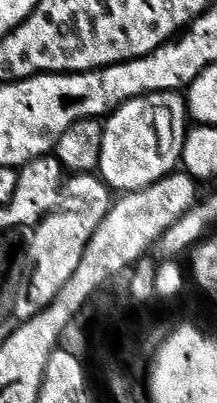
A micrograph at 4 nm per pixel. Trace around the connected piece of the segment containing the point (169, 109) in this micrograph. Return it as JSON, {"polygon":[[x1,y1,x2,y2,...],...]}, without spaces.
{"polygon":[[181,91,137,96,115,108,104,123,104,147,100,150,98,172,107,188,115,193,133,194,144,190,181,165,188,131,188,109]]}

